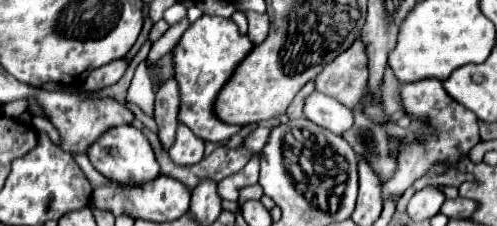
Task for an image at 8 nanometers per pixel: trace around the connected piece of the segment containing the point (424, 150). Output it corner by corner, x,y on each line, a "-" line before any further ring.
425,78
409,84
399,86
399,96
401,96
401,110
405,116
411,120
421,120
425,124
423,130
417,130
413,138
403,138
397,150
397,162
399,168
385,184
387,194
403,194
415,180
421,176
429,174
437,164
445,164
449,168
457,166
457,162
469,154
469,150
479,142
479,126
477,126
477,116
455,102
443,88
441,80
437,78

